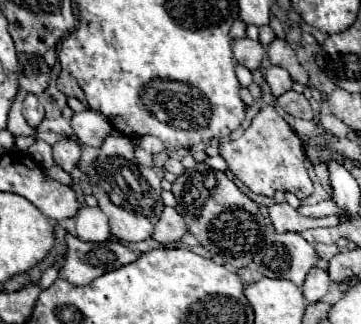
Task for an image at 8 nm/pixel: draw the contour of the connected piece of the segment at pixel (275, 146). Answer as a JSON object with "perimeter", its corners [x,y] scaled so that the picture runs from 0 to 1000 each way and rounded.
{"perimeter":[[[751,324],[723,330],[723,343],[701,361],[695,386],[662,429],[612,435],[607,478],[629,497],[645,540],[668,552],[701,596],[756,608],[762,590],[801,590],[828,614],[850,614],[867,596],[867,559],[845,509],[839,435]]]}

